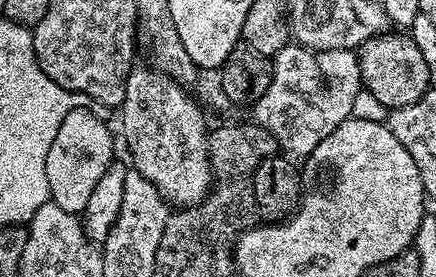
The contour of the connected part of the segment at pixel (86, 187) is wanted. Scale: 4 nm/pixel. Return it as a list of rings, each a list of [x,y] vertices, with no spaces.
[[[87,107],[71,109],[71,113],[63,117],[63,125],[59,125],[59,133],[55,133],[51,149],[47,149],[47,185],[50,200],[59,205],[59,209],[67,209],[67,213],[76,216],[84,212],[95,184],[115,162],[113,135],[109,132],[108,125],[95,112],[96,110]]]

